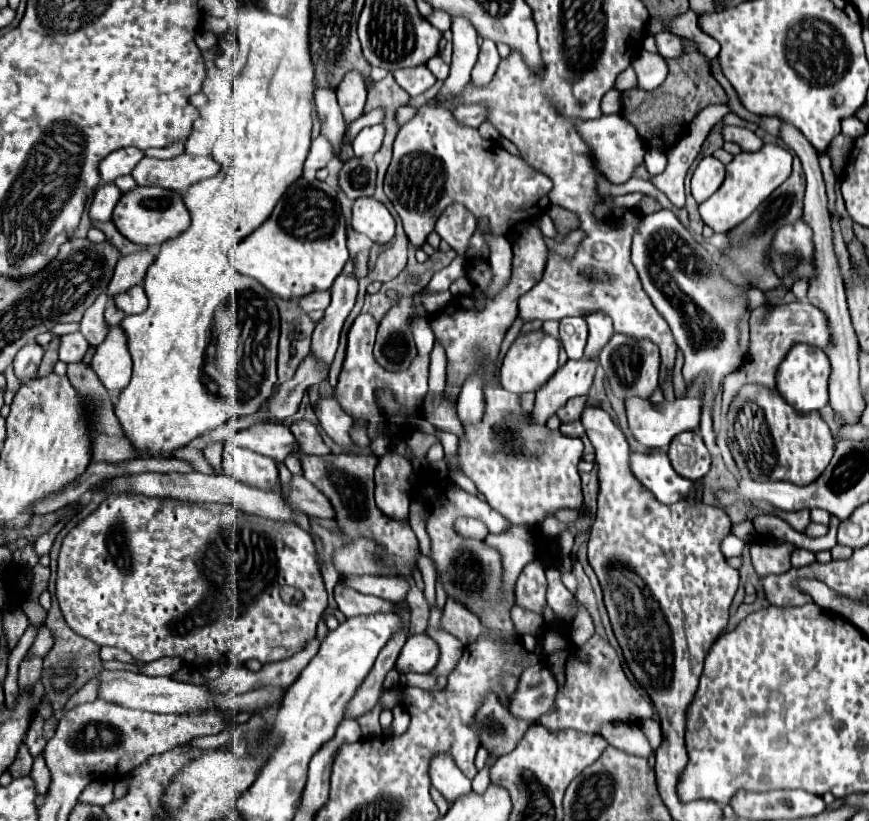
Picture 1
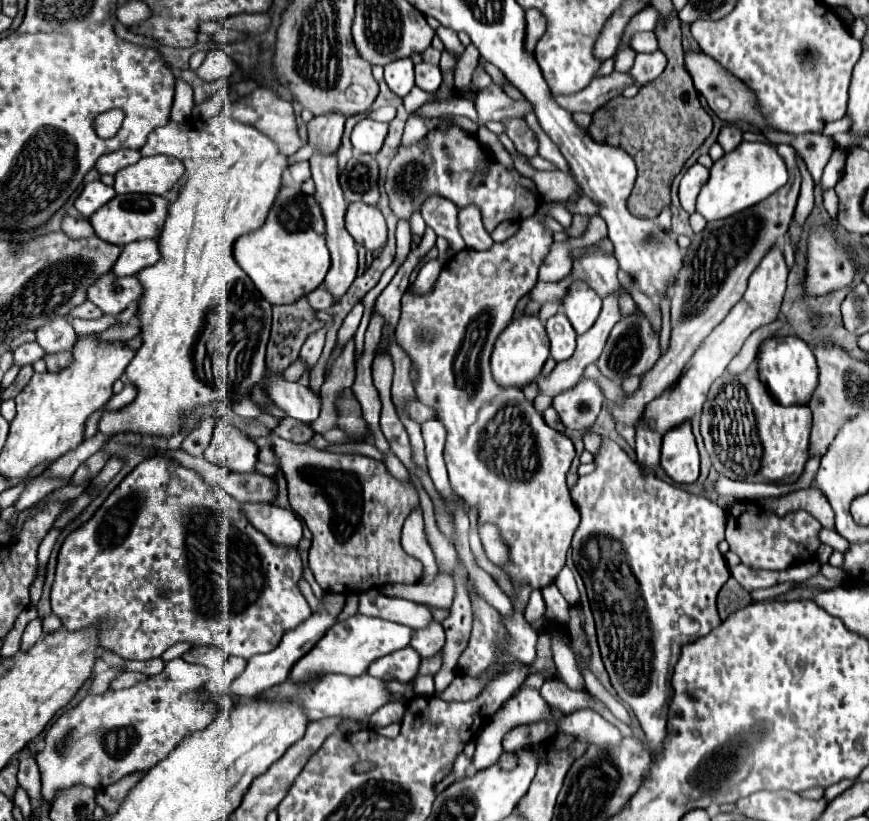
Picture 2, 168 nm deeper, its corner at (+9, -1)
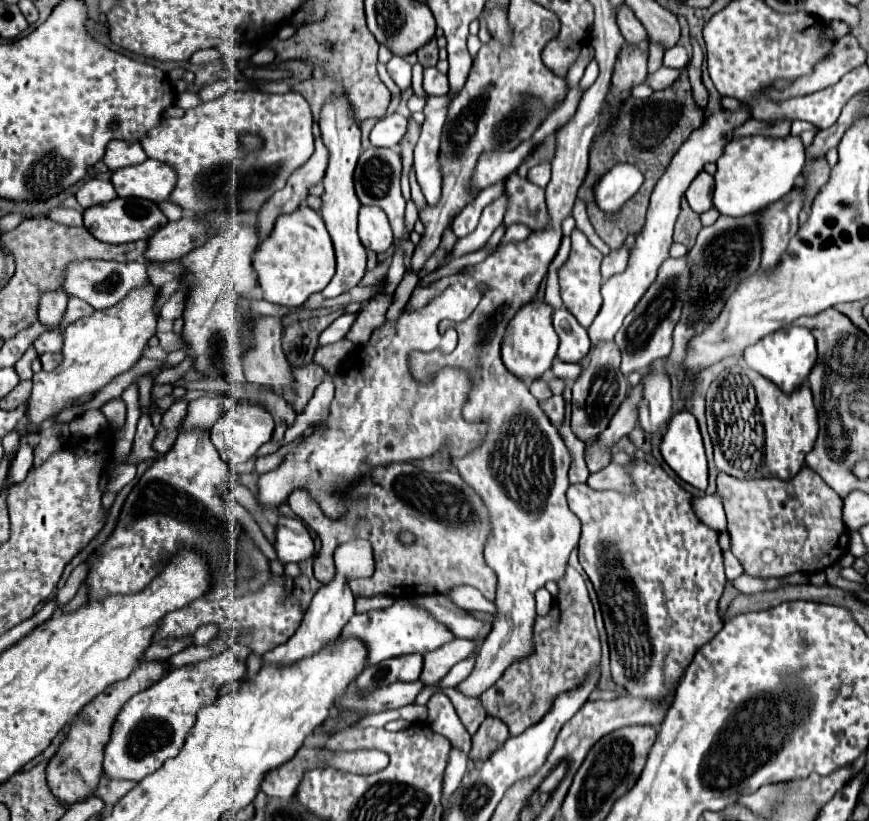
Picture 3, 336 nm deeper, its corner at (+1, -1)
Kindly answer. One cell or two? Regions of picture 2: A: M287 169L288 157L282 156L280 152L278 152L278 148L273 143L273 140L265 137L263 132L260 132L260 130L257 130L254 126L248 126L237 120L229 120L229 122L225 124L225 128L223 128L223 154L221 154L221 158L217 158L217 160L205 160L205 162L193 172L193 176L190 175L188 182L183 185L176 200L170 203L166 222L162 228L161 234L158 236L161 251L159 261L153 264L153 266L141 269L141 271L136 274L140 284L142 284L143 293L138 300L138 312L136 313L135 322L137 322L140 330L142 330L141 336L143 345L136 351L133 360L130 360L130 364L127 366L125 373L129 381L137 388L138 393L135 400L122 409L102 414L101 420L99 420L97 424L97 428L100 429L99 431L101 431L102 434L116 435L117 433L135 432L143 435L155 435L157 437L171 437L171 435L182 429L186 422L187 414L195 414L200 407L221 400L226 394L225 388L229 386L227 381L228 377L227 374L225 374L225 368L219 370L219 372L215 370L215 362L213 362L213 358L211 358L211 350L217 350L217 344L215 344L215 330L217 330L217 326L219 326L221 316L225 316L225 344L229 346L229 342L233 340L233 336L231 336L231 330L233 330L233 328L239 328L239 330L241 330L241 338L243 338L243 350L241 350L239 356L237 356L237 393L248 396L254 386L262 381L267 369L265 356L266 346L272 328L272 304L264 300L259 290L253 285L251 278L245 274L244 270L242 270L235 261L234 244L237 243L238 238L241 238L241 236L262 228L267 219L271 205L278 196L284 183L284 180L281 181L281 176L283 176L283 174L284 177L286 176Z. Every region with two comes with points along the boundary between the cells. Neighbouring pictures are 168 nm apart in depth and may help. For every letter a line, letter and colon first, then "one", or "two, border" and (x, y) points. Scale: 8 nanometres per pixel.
A: one

